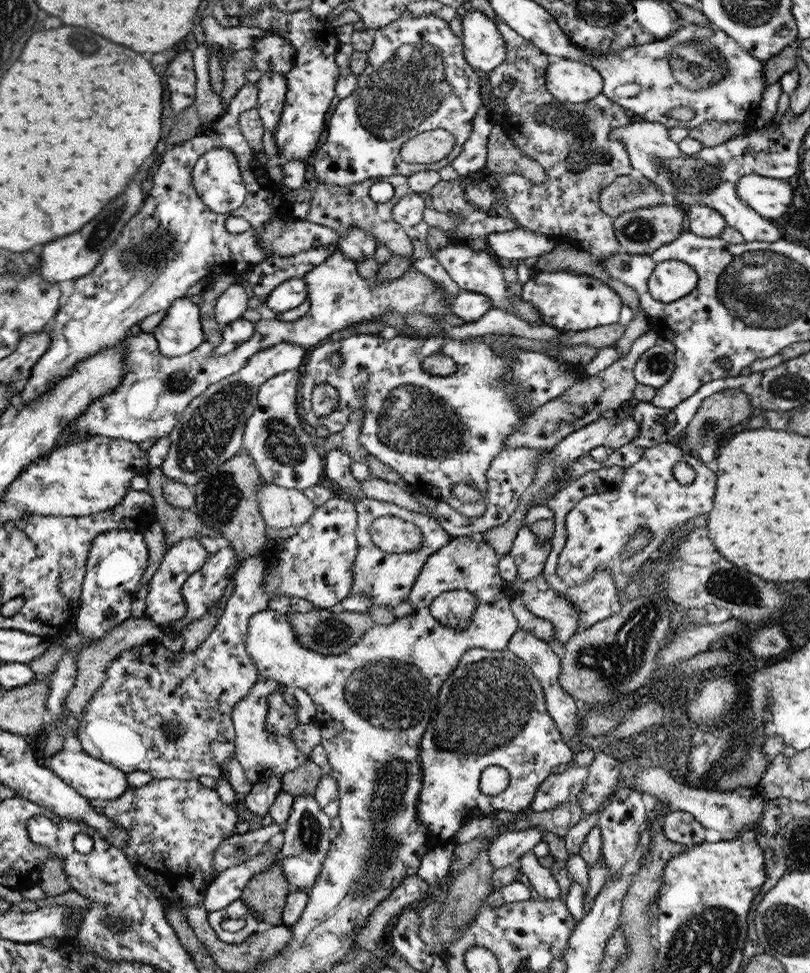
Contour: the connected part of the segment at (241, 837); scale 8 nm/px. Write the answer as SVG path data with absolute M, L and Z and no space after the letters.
M273 823L271 826L260 826L255 831L250 830L246 834L237 834L224 840L214 852L213 870L220 874L256 857L278 833L280 824Z

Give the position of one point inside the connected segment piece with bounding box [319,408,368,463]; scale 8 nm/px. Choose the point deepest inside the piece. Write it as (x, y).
(348, 439)

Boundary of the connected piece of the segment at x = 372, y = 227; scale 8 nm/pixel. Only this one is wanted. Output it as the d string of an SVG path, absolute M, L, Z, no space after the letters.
M394 175L380 178L380 180L390 182L395 190L392 200L387 203L374 203L368 194L370 186L377 180L374 178L366 179L358 184L351 184L351 186L330 186L323 180L316 180L312 185L313 197L310 203L310 212L304 220L333 228L339 234L339 238L352 227L360 227L372 235L377 240L377 244L384 243L393 256L411 259L412 242L406 235L406 229L400 226L393 217L394 205L410 191L407 177Z

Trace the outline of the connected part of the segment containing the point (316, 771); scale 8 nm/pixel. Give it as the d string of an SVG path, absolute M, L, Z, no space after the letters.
M307 760L302 767L286 772L280 778L282 791L292 796L313 796L323 776L321 768L312 761Z

